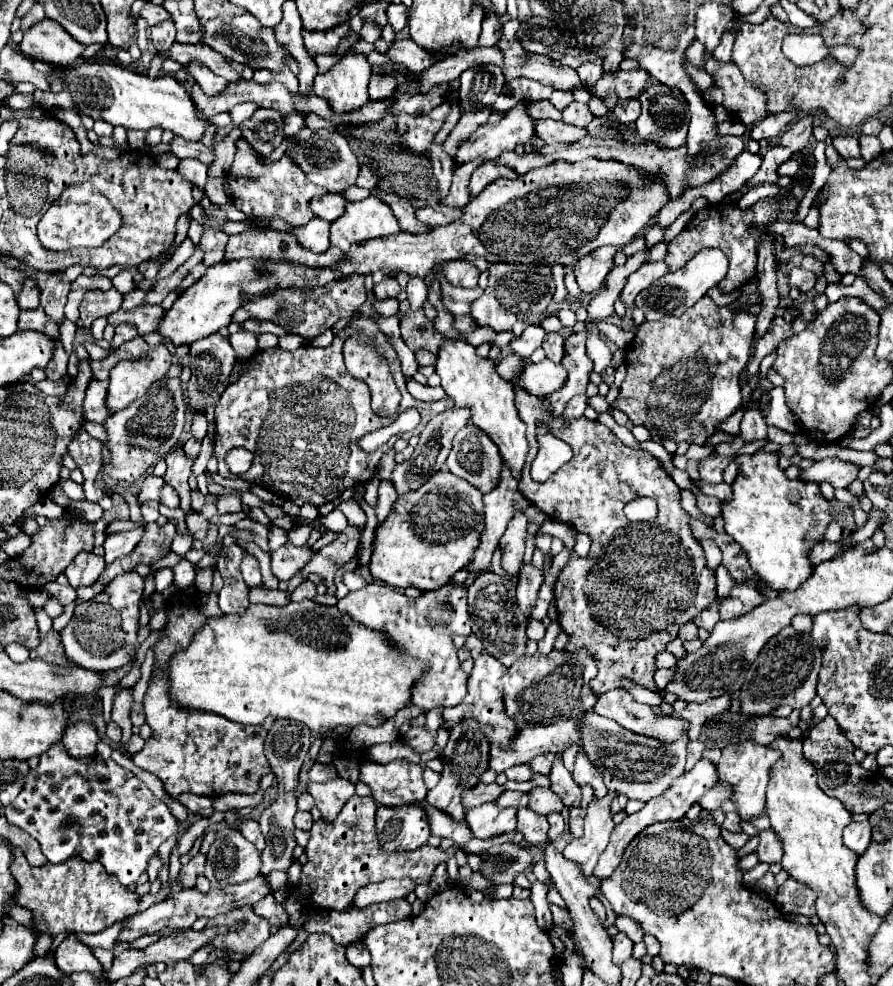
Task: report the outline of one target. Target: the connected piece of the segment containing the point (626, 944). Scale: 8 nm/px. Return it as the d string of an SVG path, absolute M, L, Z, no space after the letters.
M618 932L614 938L612 938L612 962L616 962L616 966L622 966L624 960L628 960L632 956L632 940L624 934L624 932Z

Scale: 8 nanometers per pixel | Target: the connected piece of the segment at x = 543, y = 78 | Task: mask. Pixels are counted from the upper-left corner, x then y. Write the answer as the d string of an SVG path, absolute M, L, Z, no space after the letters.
M518 20L506 22L502 38L496 42L496 48L504 56L502 74L506 76L506 80L528 78L528 80L542 82L544 86L562 88L562 90L582 88L576 70L572 70L552 58L544 58L540 54L530 54L528 50L524 50L520 40L516 38L518 26L520 26Z

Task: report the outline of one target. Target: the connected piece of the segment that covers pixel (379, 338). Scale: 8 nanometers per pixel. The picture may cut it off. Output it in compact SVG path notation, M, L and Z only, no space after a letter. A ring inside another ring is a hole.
M354 316L352 324L352 328L340 330L334 336L334 342L326 348L316 348L310 344L302 344L298 350L292 352L270 348L256 352L248 360L246 374L242 374L238 382L230 384L216 404L214 454L218 458L218 472L222 476L232 476L224 464L226 452L230 452L232 448L246 448L254 454L254 464L248 472L240 474L242 480L260 484L274 494L282 494L296 506L322 506L340 498L346 488L368 482L376 474L378 460L390 446L384 444L374 452L364 452L358 446L358 440L364 434L388 426L409 408L416 408L422 416L418 430L422 430L434 414L454 408L454 402L448 398L426 404L416 402L406 392L401 363L396 350L388 342L388 336L384 336L376 322L370 322L366 316ZM356 330L362 330L362 336L366 336L366 340L376 340L378 352L384 354L394 382L402 394L399 412L390 418L380 418L370 408L368 386L364 386L364 380L350 376L344 366L342 346Z

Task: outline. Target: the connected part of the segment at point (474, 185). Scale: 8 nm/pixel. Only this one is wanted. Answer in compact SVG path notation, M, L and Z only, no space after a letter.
M482 162L482 166L478 166L472 176L470 176L470 196L480 194L490 182L494 182L496 178L516 178L518 174L498 162Z

